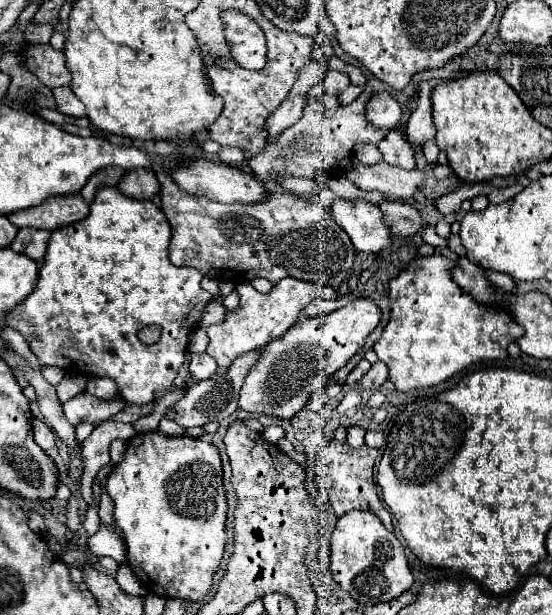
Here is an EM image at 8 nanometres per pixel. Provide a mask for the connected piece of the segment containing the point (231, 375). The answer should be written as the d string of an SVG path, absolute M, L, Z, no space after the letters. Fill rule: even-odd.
M249 351L247 355L239 355L239 359L233 361L233 365L225 371L225 373L217 373L205 381L197 381L195 385L191 385L185 393L185 397L181 401L177 401L175 405L171 405L165 415L169 419L173 419L175 423L179 423L181 427L189 429L189 427L201 427L209 421L223 421L227 419L233 411L237 411L237 399L239 399L239 391L243 385L243 379L247 375L247 371L251 369L251 365L257 361L259 351Z

